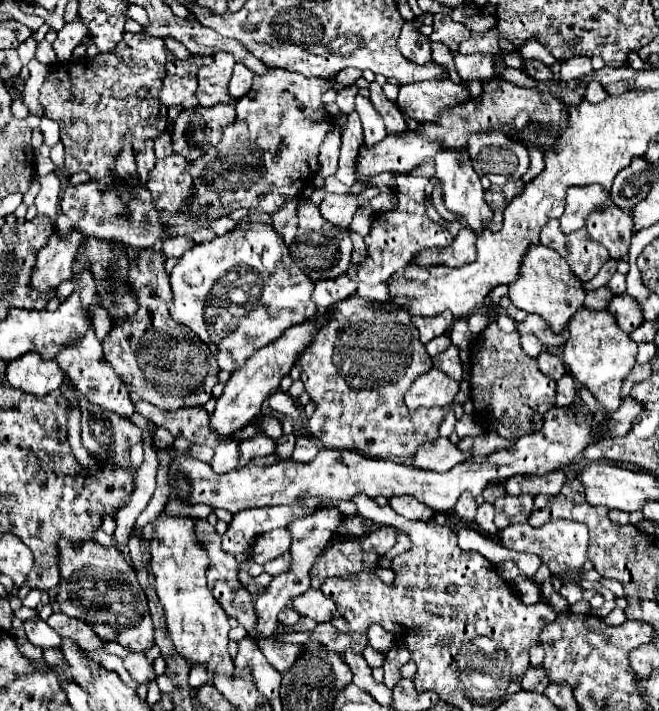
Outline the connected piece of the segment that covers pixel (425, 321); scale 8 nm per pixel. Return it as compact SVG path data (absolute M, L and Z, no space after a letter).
M442 312L440 316L432 316L432 318L414 316L412 322L420 332L422 344L428 344L432 338L442 336L442 334L446 334L450 330L450 326L454 324L454 316L452 316L452 312Z

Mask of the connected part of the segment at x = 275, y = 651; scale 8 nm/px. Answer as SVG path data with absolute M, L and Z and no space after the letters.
M266 636L266 640L262 640L262 644L258 644L262 654L266 656L266 660L278 670L284 672L286 668L290 668L296 660L298 654L302 654L302 644L288 644L288 642L280 642L278 636Z

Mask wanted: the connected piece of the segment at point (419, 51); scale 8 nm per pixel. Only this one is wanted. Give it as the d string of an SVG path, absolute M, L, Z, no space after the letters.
M418 18L404 22L398 38L398 48L408 60L416 64L426 64L430 62L430 38L420 32L420 26L422 24Z

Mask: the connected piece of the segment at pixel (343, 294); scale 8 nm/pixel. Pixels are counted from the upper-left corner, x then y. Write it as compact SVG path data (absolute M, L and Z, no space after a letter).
M340 276L340 278L332 278L332 280L316 280L314 286L316 288L312 292L312 300L318 306L318 312L356 294L356 286L354 286L354 282L348 280L348 276Z

